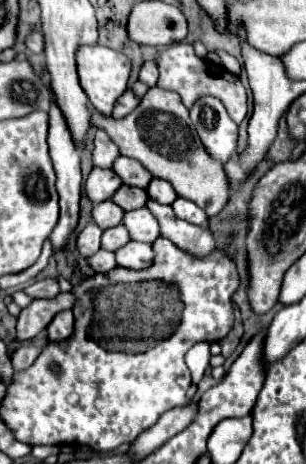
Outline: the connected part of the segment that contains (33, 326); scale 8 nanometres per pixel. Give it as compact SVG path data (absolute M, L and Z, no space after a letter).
M60 293L54 299L36 299L30 307L22 309L16 325L18 341L26 341L36 337L42 329L48 327L48 323L54 319L58 311L72 309L76 303L76 297L72 293Z

